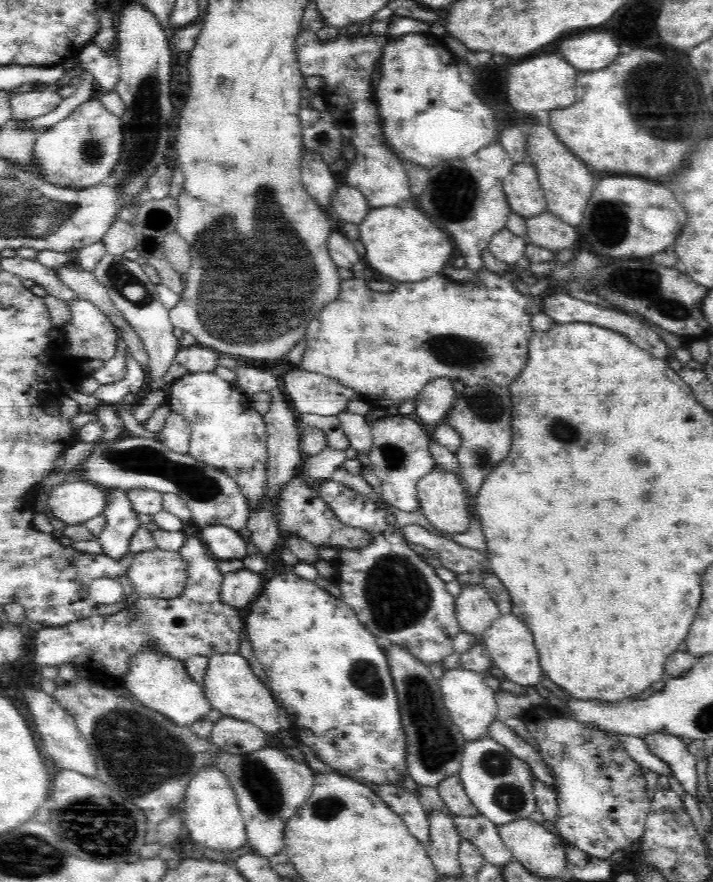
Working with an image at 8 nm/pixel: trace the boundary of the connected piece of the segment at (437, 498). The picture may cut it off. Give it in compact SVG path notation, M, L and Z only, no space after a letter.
M435 469L420 478L416 488L419 510L436 529L446 534L468 531L467 494L456 474Z

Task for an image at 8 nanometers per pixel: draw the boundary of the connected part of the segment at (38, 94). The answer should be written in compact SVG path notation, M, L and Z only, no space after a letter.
M54 90L18 93L10 98L12 116L18 121L44 116L44 114L56 110L62 100L62 96Z

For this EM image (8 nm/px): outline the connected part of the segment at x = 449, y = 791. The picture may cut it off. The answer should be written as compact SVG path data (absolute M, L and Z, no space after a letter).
M457 774L445 778L435 787L449 812L455 813L456 816L476 816L479 814L476 806L468 798Z

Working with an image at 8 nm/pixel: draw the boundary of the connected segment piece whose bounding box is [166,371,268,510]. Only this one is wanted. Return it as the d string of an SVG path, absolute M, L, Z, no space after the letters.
M212 372L185 374L167 386L166 404L172 412L188 420L191 436L188 454L196 460L219 469L238 483L242 493L248 498L250 510L255 509L265 493L265 476L268 474L268 449L266 444L266 423L264 416L254 411L251 400L240 393L233 381L220 378Z

